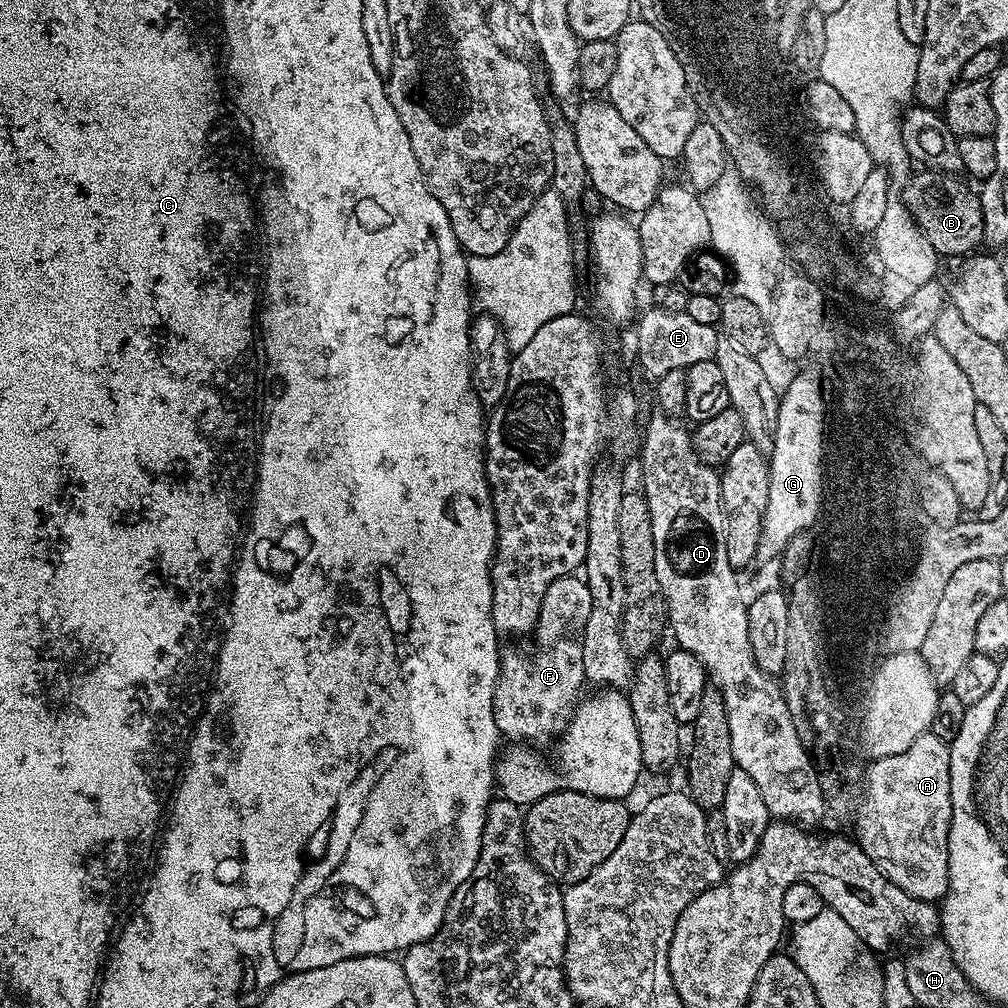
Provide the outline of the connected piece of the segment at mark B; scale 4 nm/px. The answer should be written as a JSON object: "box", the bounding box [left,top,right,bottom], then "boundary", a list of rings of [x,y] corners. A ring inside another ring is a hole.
{"box":[902,170,984,256],"boundary":[[[920,170],[903,185],[902,199],[910,210],[913,220],[922,230],[922,234],[934,246],[934,250],[941,256],[964,256],[967,252],[975,253],[976,247],[984,244],[984,231],[982,230],[982,206],[979,195],[972,192],[960,181],[961,177],[947,172],[933,172],[931,170]]]}

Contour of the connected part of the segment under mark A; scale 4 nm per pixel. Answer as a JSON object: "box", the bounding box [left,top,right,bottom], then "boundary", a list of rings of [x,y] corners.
{"box":[854,731,950,901],"boundary":[[[932,731],[910,742],[902,754],[881,756],[865,771],[864,793],[855,813],[854,840],[894,886],[919,900],[943,901],[948,892],[950,802],[949,745]]]}

